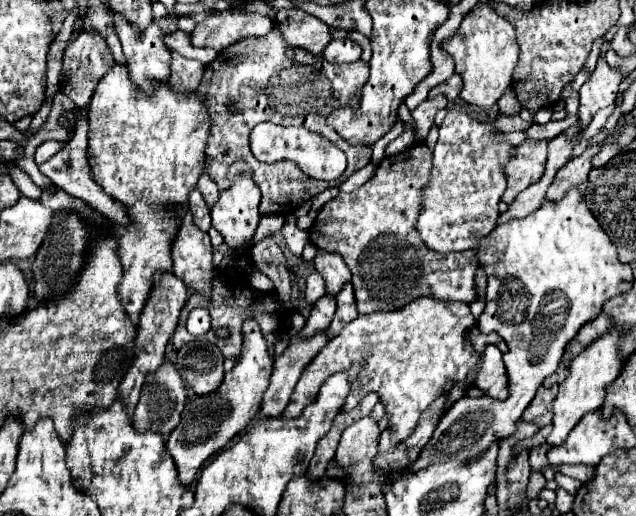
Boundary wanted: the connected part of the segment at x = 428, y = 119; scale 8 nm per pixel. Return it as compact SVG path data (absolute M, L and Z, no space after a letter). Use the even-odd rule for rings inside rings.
M438 94L436 98L428 98L428 100L424 100L424 102L412 112L412 118L414 118L416 126L418 126L414 146L426 142L426 136L428 136L430 128L434 126L434 116L436 116L436 112L442 110L442 108L446 108L446 98L444 98L442 94Z

